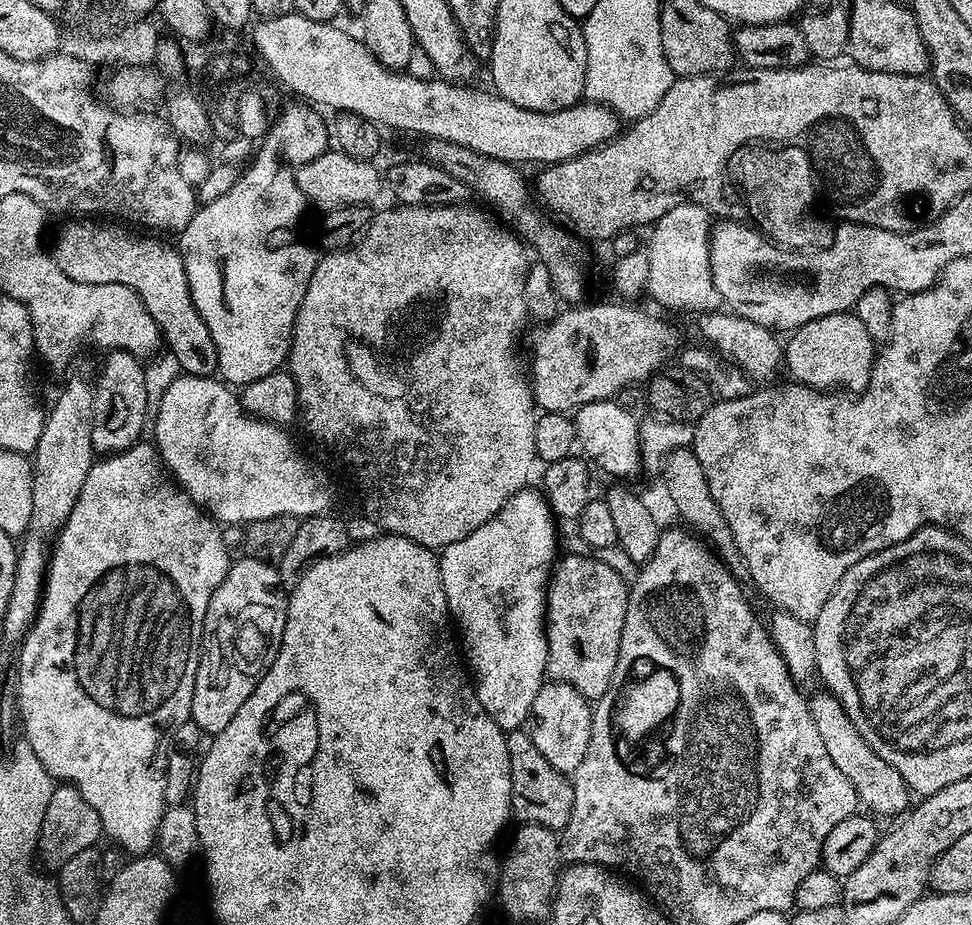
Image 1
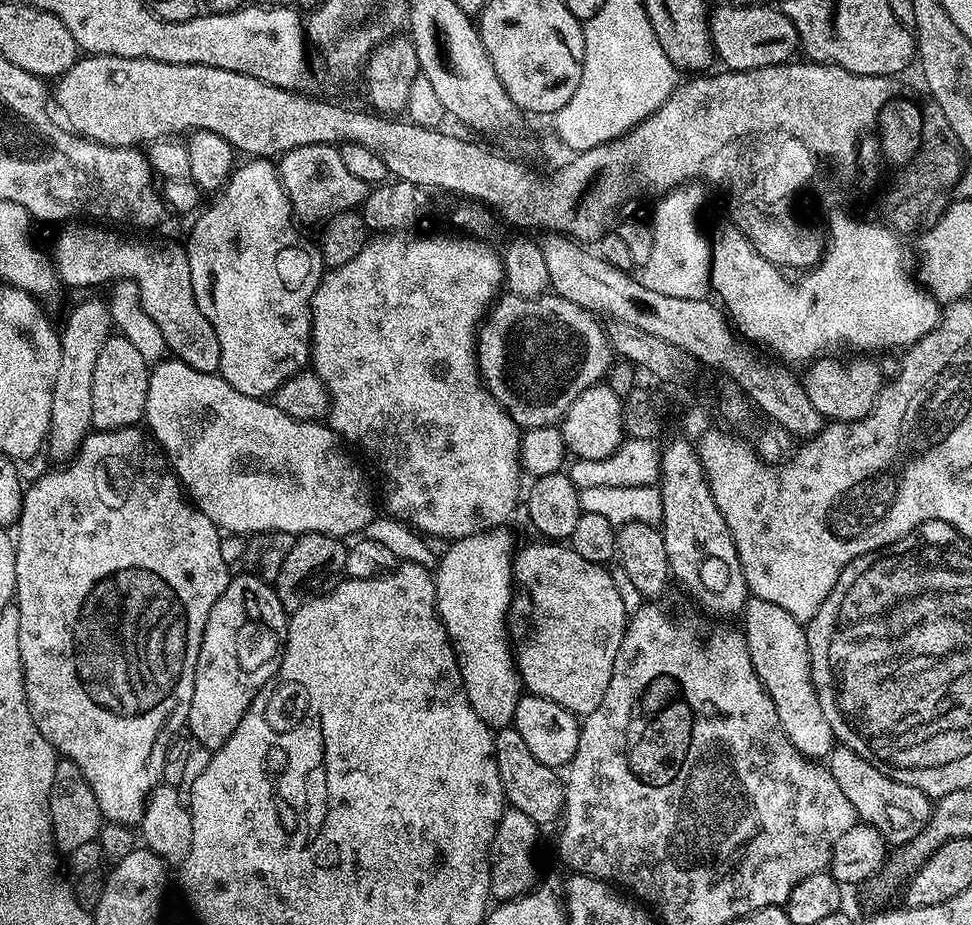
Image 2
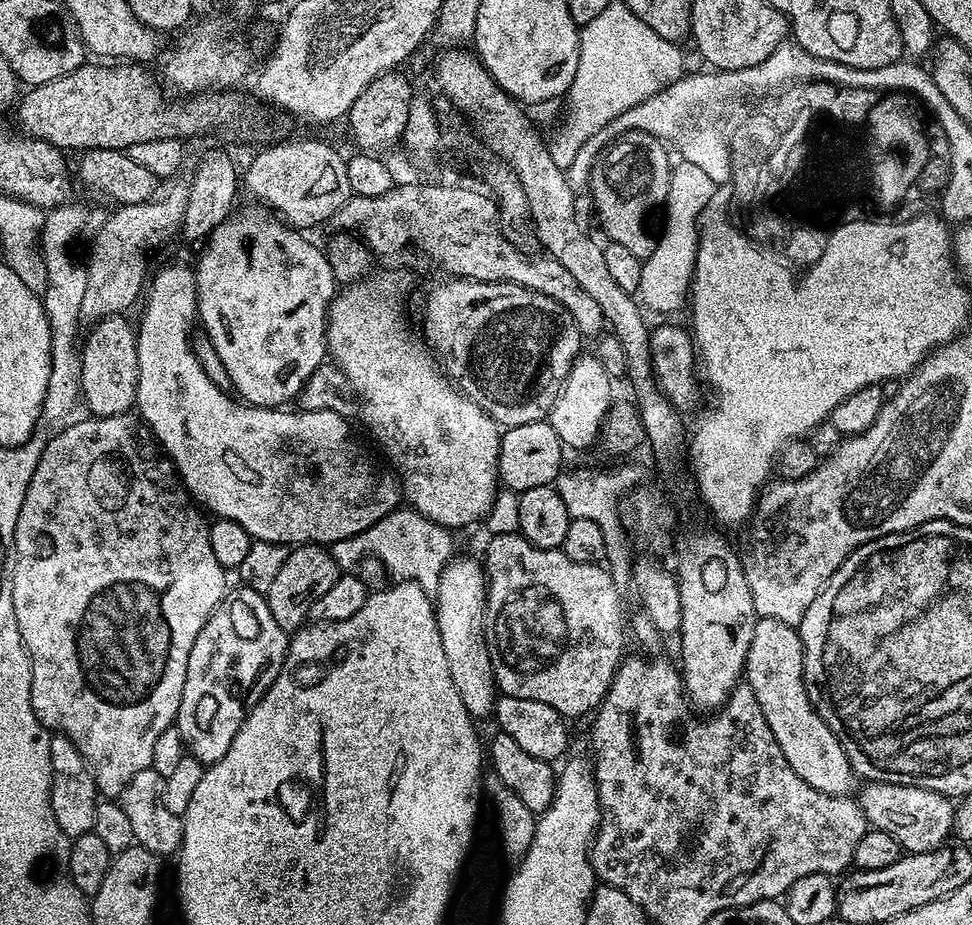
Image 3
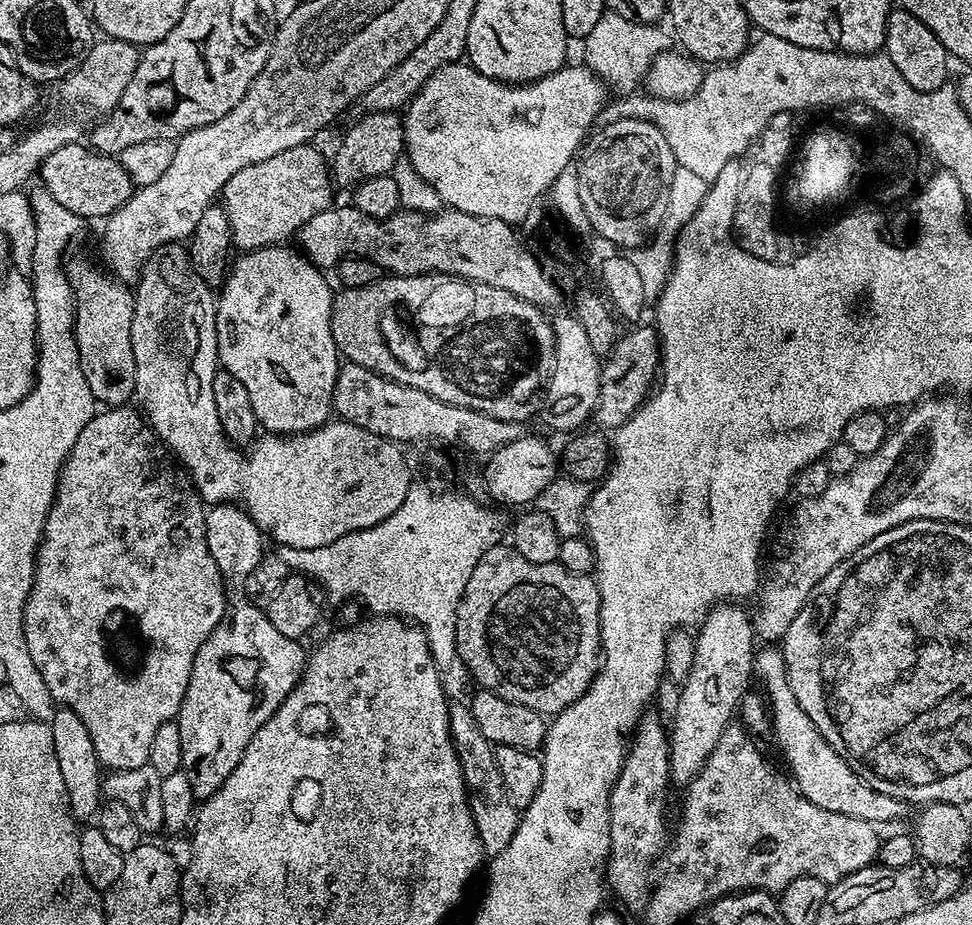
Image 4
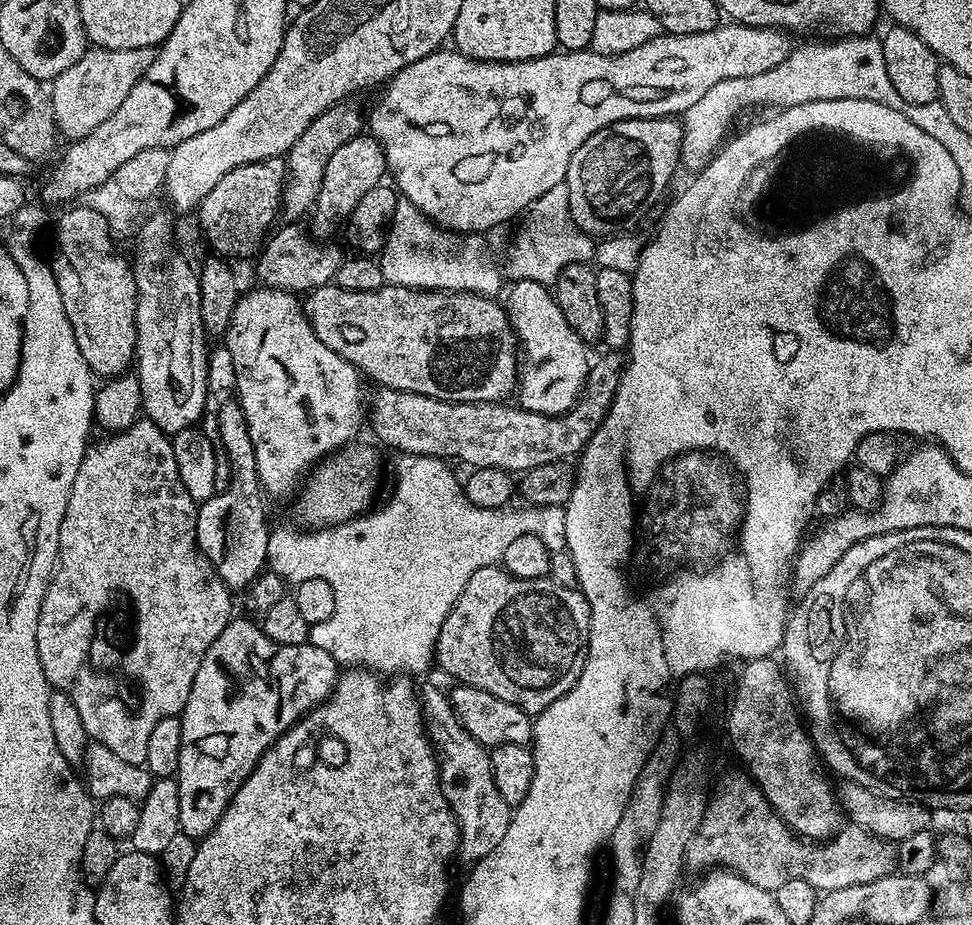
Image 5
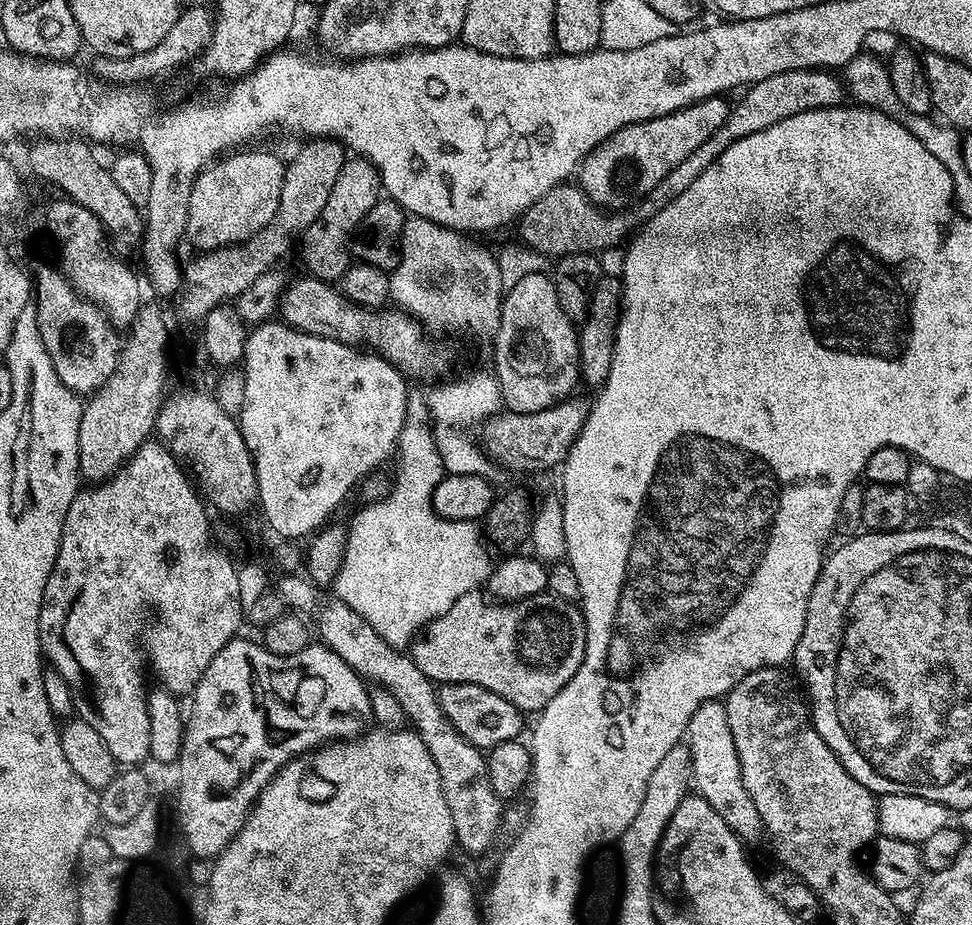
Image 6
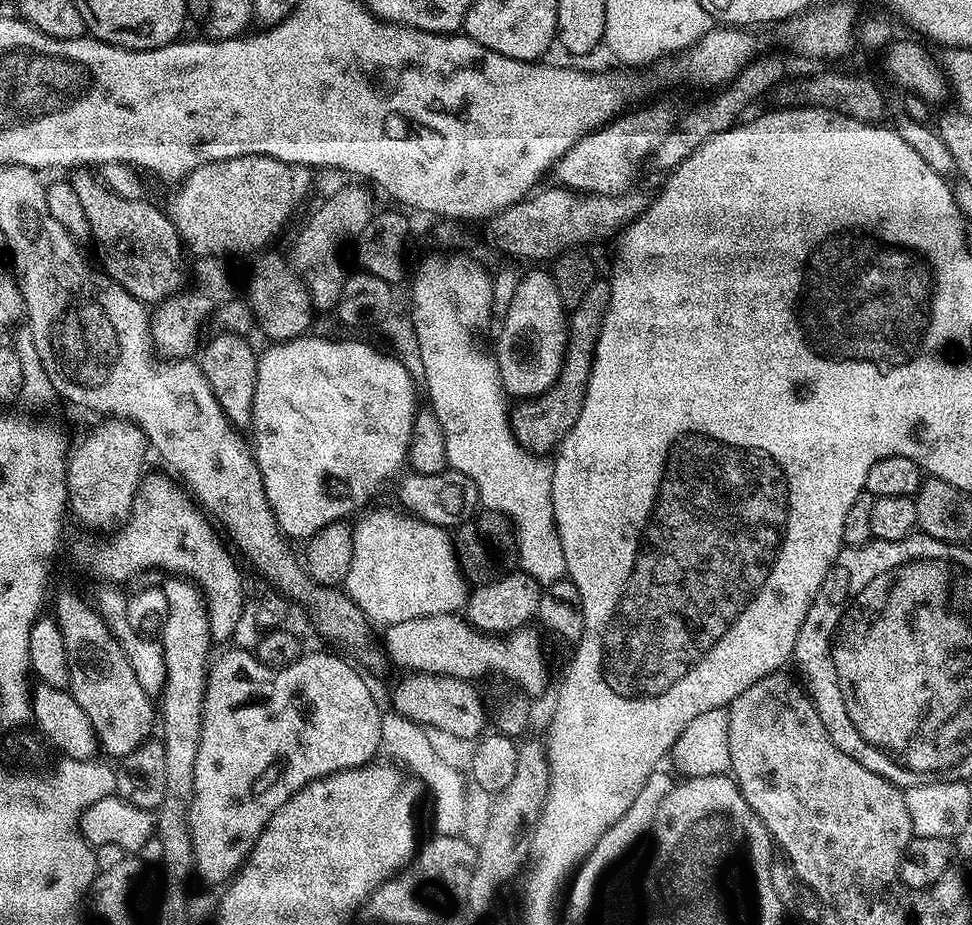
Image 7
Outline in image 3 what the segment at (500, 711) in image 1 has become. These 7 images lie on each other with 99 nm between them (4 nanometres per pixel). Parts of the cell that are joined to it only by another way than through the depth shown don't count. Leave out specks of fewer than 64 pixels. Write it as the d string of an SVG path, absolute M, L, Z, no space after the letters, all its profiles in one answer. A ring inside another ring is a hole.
M457 555L448 561L442 570L440 582L434 593L434 607L436 609L436 625L438 634L442 634L442 651L446 653L446 662L450 666L450 678L454 678L454 686L462 698L462 706L473 718L493 715L498 689L492 675L492 663L484 643L484 598L486 595L486 573L483 563L479 559L471 560L468 556Z

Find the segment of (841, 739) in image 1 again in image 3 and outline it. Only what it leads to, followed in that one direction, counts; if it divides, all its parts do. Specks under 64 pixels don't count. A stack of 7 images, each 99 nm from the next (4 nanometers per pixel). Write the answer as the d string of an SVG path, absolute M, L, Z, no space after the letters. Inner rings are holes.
M865 783L859 789L858 803L875 831L890 834L894 842L900 844L905 853L926 853L941 847L944 840L954 832L956 808L949 797L941 792L926 790L918 786L902 786L901 784Z

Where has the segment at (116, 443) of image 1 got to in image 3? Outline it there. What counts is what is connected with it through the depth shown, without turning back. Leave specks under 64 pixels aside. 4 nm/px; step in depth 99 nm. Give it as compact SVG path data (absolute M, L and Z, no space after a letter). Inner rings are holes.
M127 315L106 316L91 325L92 333L83 337L80 365L82 366L83 403L88 403L92 416L117 416L132 412L138 394L138 346L137 331L127 320Z

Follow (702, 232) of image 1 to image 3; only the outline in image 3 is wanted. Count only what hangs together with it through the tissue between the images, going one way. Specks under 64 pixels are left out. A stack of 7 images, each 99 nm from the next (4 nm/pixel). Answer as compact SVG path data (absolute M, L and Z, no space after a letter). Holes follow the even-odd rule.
M680 160L673 167L668 199L662 208L664 233L659 233L654 254L650 254L650 258L642 262L642 282L638 296L645 309L653 308L656 312L676 312L683 304L685 307L692 287L696 247L700 241L698 227L700 214L706 202L710 202L717 187L717 184L700 167L690 162Z

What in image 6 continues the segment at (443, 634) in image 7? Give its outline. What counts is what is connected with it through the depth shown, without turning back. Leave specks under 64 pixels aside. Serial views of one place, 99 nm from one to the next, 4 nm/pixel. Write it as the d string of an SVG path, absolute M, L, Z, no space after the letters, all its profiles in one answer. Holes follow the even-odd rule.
M480 590L467 592L458 598L458 602L454 602L454 606L450 606L450 610L446 610L446 614L427 625L410 645L410 655L418 670L422 670L422 674L426 674L426 678L437 685L486 686L486 690L502 694L506 702L525 714L536 714L546 707L550 698L554 698L554 694L558 694L558 690L562 690L562 686L566 686L566 682L578 674L578 666L582 666L585 654L586 626L583 611L573 601L553 596L549 591L525 600L507 602L497 602Z

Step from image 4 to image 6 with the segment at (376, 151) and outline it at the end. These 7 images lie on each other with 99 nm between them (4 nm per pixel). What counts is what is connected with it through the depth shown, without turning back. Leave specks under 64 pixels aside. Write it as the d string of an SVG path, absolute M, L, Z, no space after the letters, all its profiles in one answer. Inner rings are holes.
M363 158L345 159L322 214L302 233L304 245L300 248L300 256L311 275L325 282L336 282L346 274L350 263L350 241L381 196L380 173L375 166Z

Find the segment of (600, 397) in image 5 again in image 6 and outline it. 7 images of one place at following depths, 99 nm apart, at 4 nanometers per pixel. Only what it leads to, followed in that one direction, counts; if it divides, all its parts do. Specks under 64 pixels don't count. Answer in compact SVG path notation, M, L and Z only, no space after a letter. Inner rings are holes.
M569 398L561 400L553 408L546 410L538 410L537 412L527 412L526 414L518 414L517 412L509 412L501 410L494 416L489 416L483 425L484 440L482 436L482 448L487 452L493 461L496 460L500 464L505 464L508 468L522 468L524 470L536 470L538 468L552 468L563 465L565 458L568 457L570 446L574 446L574 442L578 438L578 434L582 430L582 426L588 417L589 401L576 400L577 398Z

